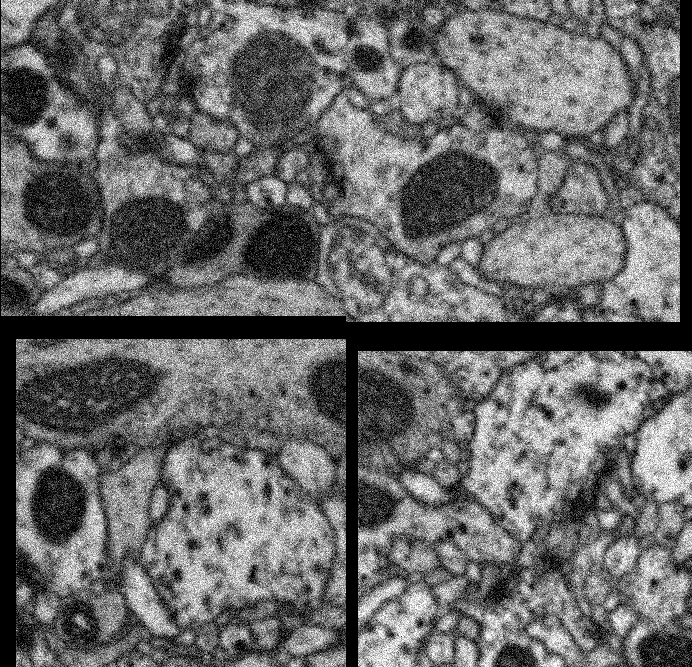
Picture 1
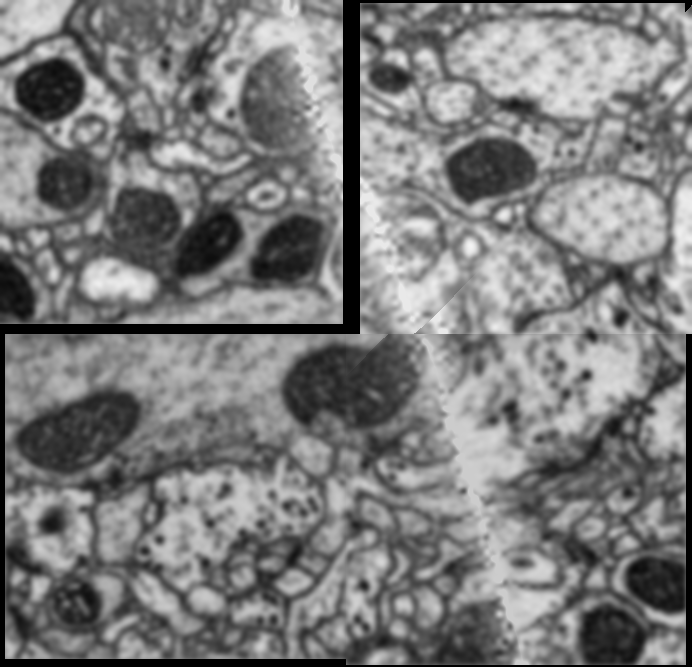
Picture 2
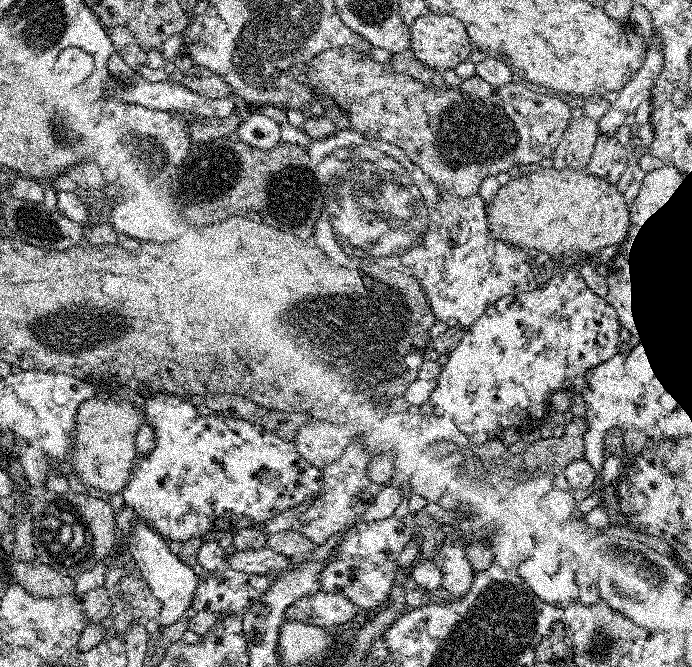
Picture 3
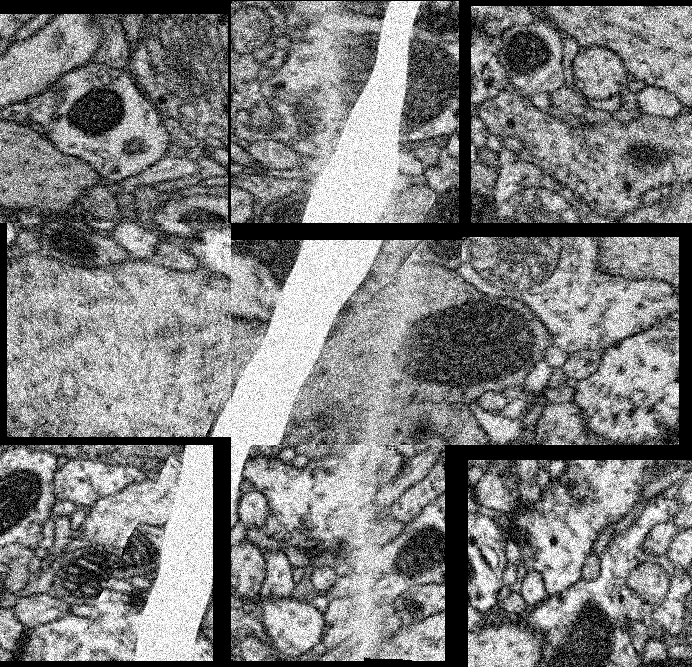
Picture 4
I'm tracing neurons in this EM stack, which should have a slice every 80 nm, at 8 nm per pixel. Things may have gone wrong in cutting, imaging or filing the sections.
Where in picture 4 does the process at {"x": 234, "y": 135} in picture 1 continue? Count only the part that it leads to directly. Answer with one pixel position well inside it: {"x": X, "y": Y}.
{"x": 270, "y": 154}

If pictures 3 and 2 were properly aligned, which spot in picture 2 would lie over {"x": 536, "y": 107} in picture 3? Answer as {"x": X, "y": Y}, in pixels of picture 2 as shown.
{"x": 551, "y": 140}

